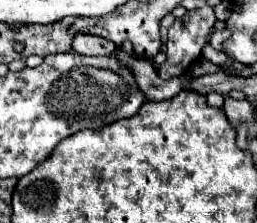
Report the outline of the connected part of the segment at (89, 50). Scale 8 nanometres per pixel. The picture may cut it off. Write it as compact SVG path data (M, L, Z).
M78 33L78 37L74 37L72 41L72 49L82 55L110 55L116 49L116 45L96 35Z

